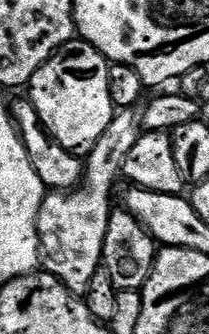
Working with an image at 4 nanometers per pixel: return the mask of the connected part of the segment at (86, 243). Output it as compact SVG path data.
M135 108L125 109L113 116L110 127L94 143L92 152L87 154L84 166L84 176L79 185L71 191L52 191L45 196L42 207L38 211L38 239L40 240L40 260L43 272L54 275L63 281L71 293L77 295L87 294L94 275L102 267L104 260L104 244L106 243L106 227L110 223L110 215L114 208L112 202L112 184L121 180L126 163L126 155L130 155L138 136L138 130L143 128L141 112Z

